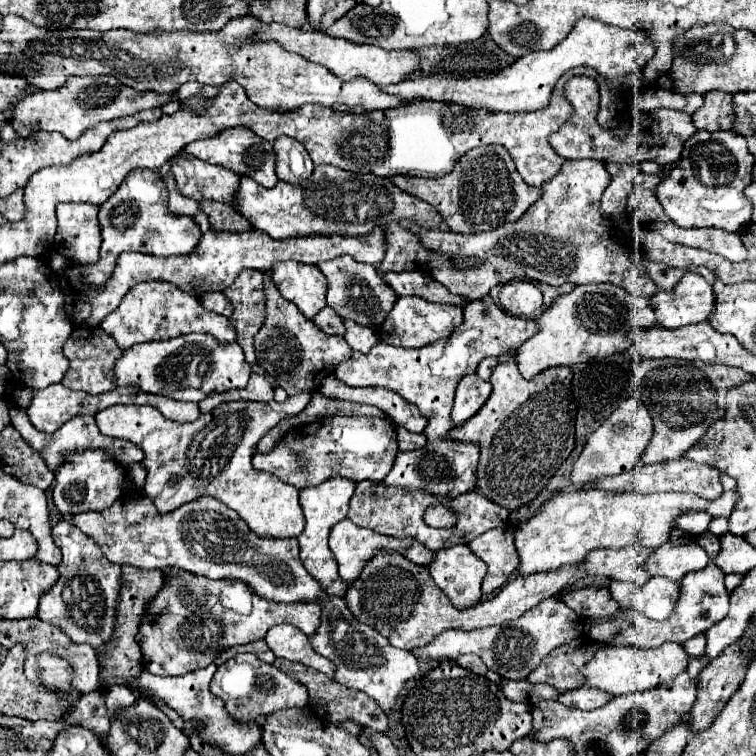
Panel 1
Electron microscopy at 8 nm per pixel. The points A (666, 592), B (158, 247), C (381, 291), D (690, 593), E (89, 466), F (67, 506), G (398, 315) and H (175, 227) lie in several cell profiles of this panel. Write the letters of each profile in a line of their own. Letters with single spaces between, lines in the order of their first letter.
A
B H
C
D
E F
G

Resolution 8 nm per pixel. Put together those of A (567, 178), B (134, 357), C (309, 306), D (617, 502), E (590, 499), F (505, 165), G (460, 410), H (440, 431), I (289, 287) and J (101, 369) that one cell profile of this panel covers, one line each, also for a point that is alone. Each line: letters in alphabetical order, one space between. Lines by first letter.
A
B
C I
D E
F
G
H
J

